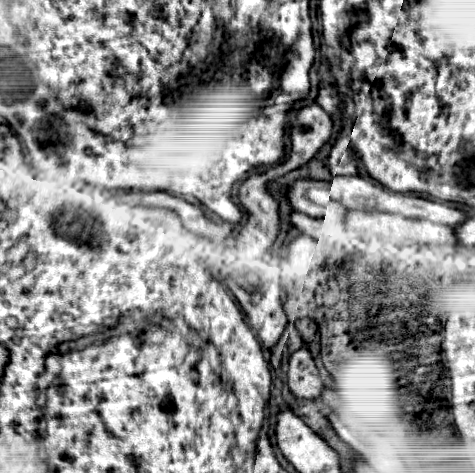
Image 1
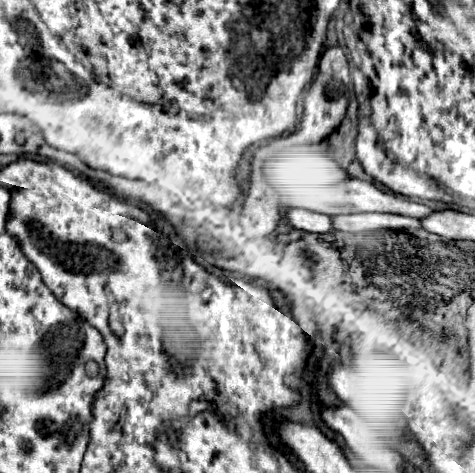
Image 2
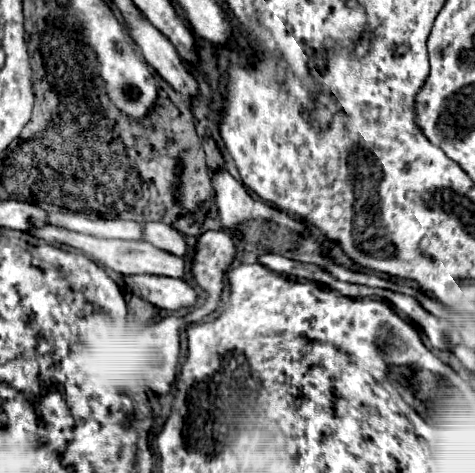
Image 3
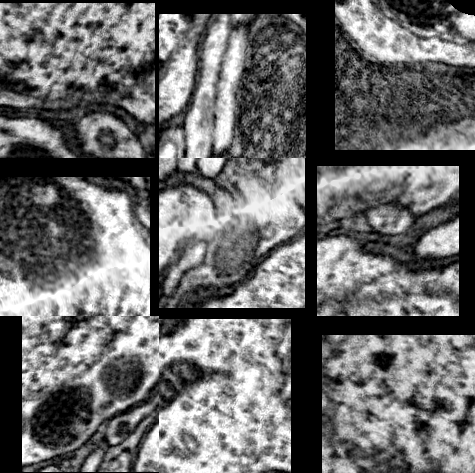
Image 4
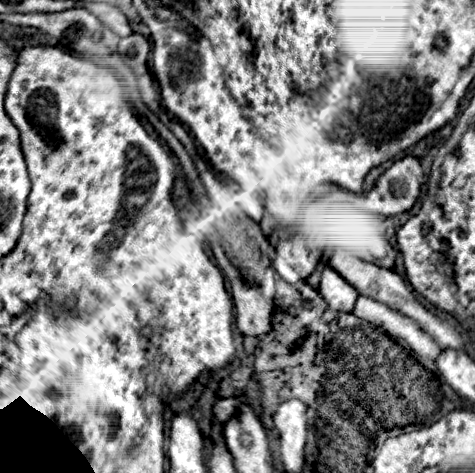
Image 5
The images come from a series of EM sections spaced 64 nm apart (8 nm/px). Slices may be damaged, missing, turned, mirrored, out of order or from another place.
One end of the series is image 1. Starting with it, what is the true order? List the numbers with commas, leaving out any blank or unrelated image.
1, 4, 5, 3, 2

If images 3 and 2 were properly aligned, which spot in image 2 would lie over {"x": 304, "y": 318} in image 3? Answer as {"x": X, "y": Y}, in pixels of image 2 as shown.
{"x": 175, "y": 136}

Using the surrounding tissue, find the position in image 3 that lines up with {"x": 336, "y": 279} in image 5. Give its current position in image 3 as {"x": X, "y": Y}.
{"x": 159, "y": 247}

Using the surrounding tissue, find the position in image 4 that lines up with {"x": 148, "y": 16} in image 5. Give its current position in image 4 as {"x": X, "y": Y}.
{"x": 87, "y": 429}

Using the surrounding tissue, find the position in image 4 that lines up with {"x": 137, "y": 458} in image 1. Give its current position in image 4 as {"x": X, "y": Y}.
{"x": 435, "y": 397}

